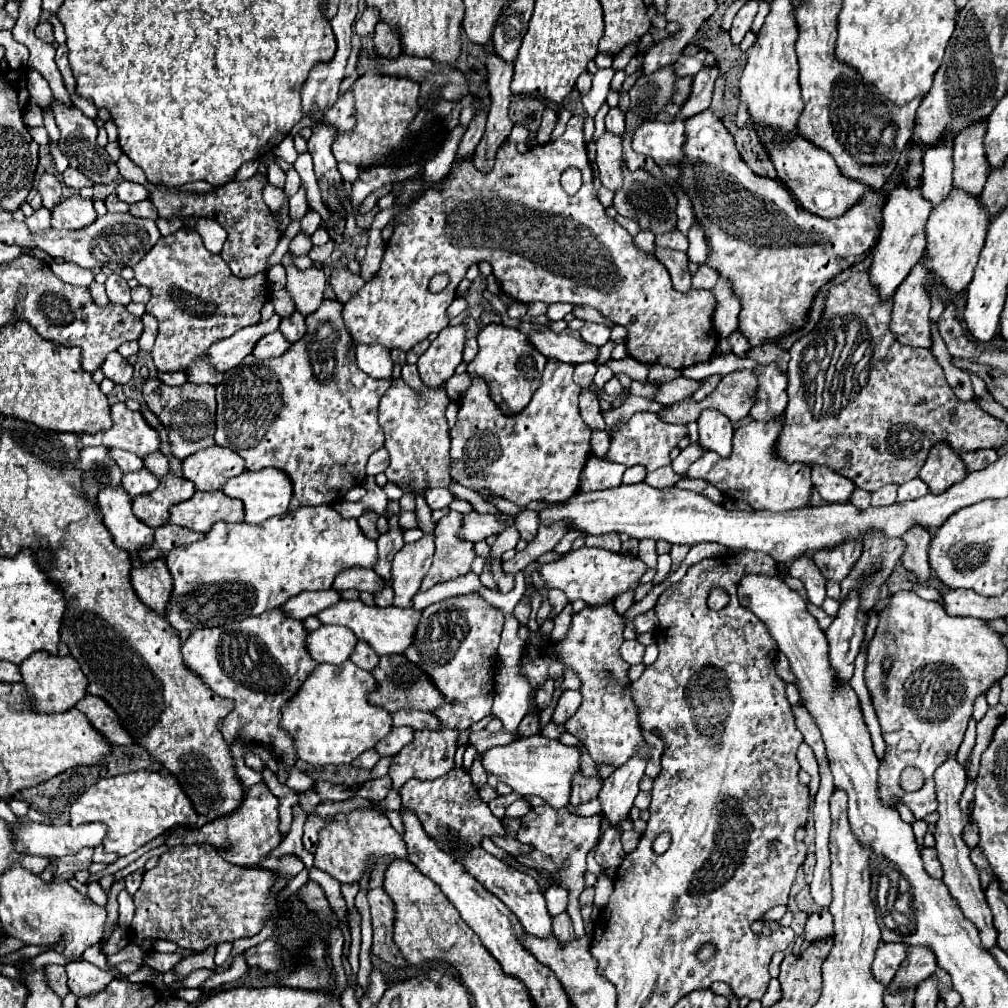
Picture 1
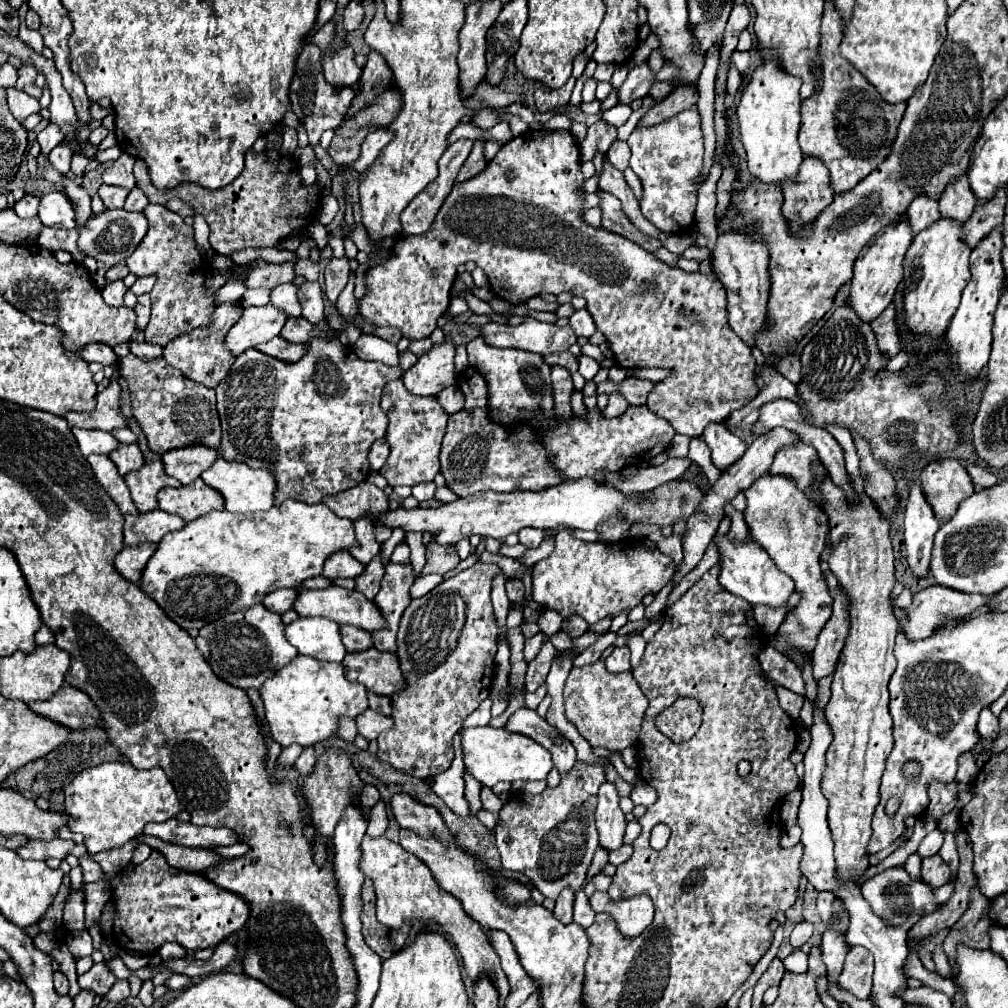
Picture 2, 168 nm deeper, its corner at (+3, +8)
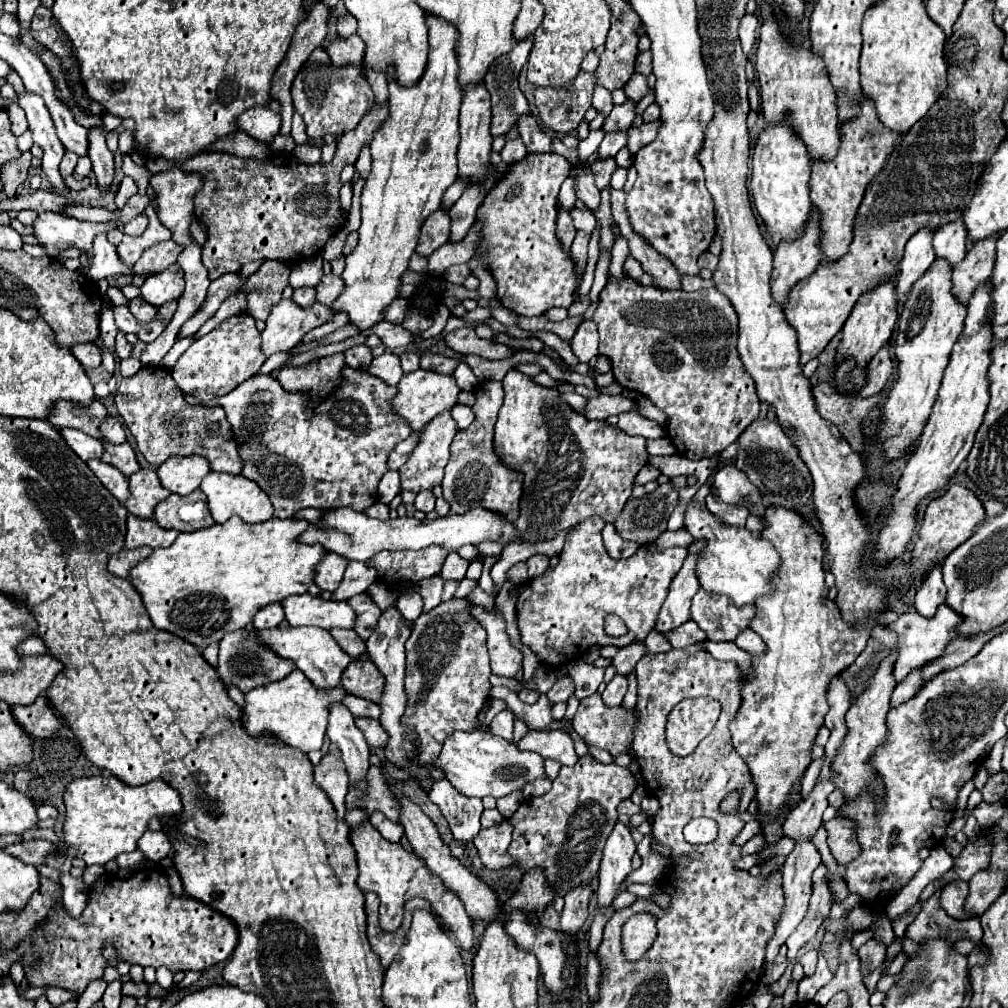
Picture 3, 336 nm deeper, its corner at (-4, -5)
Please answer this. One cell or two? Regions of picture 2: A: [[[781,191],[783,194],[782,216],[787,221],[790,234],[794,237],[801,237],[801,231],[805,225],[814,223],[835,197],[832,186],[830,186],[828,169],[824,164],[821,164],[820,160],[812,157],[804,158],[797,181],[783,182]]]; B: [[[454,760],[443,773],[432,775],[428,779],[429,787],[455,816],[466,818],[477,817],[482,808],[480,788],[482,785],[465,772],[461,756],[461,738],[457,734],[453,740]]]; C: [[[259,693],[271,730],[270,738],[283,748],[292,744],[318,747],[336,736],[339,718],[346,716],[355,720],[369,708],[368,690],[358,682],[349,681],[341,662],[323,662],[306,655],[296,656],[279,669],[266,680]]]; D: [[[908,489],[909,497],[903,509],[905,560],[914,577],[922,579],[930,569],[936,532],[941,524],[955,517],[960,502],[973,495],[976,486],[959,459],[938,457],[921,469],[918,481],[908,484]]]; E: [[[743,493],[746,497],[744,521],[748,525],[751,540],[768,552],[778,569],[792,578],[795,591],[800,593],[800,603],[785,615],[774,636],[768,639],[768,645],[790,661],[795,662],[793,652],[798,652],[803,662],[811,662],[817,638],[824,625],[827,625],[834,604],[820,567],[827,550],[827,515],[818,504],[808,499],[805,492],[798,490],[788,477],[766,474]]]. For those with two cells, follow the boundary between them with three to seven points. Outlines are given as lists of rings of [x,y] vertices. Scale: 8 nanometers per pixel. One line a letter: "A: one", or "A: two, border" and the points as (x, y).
A: one
B: two, border (466, 773), (463, 776), (464, 795), (471, 815)
C: one
D: two, border (918, 481), (923, 497), (931, 508), (932, 515), (940, 524)
E: one

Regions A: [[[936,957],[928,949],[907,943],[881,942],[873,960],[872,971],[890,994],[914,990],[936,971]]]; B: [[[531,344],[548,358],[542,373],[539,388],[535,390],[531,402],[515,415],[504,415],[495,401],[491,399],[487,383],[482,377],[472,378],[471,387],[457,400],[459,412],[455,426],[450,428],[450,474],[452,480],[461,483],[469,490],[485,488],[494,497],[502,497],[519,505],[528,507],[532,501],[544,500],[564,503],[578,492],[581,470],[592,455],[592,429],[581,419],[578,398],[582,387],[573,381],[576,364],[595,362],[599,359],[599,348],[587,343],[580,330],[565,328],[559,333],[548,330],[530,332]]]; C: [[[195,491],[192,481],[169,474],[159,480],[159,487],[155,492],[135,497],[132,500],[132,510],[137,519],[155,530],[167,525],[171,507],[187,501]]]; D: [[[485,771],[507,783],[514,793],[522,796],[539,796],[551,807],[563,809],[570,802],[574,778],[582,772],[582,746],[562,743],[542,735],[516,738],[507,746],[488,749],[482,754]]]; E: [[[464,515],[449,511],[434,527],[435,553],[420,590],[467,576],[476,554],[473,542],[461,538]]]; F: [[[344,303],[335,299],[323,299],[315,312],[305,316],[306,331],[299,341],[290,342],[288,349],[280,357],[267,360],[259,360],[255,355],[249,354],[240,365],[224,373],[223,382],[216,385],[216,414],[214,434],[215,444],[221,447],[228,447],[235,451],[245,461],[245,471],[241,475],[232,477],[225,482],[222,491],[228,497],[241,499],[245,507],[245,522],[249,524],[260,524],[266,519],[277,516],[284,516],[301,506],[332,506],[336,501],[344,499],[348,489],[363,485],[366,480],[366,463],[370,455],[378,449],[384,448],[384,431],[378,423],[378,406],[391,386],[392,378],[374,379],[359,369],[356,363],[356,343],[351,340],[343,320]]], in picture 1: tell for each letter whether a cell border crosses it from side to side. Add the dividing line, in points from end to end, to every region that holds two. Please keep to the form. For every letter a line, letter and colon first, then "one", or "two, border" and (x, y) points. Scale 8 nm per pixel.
A: two, border (910, 946), (904, 961), (886, 986)
B: two, border (548, 358), (557, 358), (575, 364)
C: one
D: one
E: one
F: two, border (245, 470), (256, 470), (264, 466), (281, 468), (292, 485), (288, 511)

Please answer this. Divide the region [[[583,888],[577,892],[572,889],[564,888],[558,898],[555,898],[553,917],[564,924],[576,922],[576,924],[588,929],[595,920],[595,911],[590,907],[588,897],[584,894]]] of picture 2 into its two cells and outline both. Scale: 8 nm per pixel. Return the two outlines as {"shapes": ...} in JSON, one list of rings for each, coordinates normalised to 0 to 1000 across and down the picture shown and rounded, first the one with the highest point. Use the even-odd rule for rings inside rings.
{"shapes":[[[[560,881],[554,891],[551,891],[549,910],[560,917],[568,915],[568,903],[570,900],[570,885],[567,882]]],[[[578,881],[570,885],[570,900],[568,903],[568,915],[578,920],[579,923],[583,922],[590,913],[590,904],[585,900],[583,890],[579,887]]]]}

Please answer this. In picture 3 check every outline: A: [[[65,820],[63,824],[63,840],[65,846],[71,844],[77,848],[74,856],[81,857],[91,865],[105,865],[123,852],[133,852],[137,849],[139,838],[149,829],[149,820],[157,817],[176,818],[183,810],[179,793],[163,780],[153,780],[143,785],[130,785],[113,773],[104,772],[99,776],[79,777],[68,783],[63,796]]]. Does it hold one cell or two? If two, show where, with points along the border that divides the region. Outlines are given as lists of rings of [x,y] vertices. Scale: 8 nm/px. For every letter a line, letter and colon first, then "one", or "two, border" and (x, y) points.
A: one

